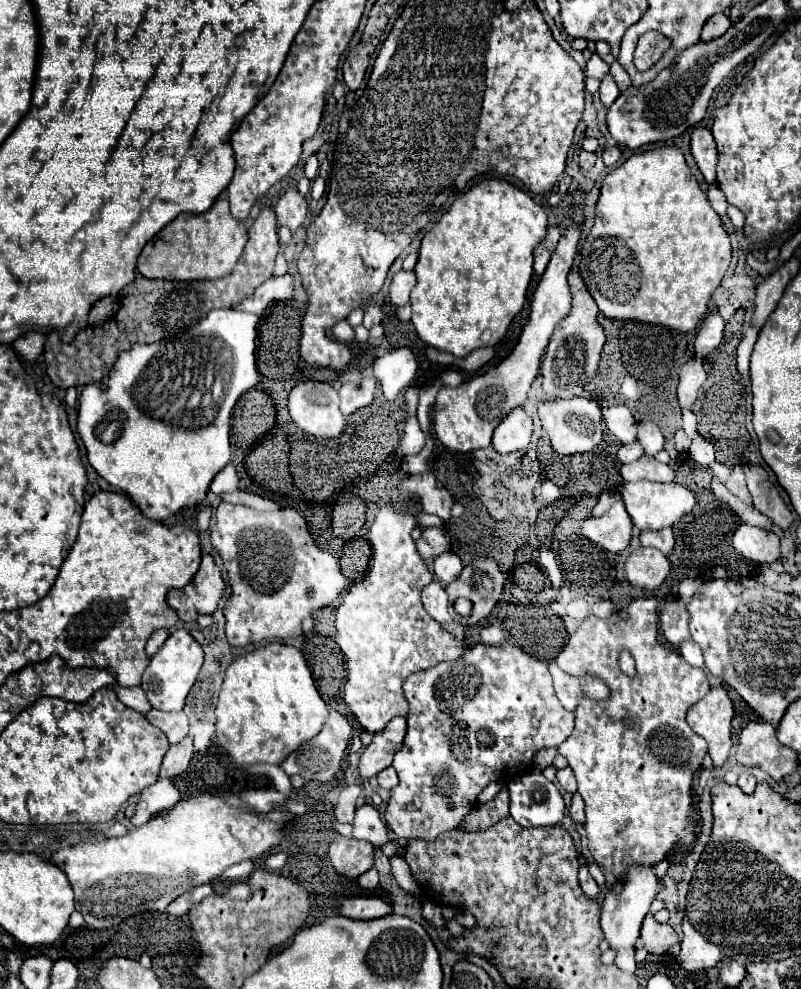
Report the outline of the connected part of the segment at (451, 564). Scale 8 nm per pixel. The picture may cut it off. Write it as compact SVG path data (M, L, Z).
M443 553L435 559L435 575L441 583L451 583L459 575L461 569L463 569L463 563L461 563L459 555Z

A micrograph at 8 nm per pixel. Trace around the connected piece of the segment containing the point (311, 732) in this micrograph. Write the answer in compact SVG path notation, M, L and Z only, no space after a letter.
M269 643L227 667L217 701L215 741L237 765L281 765L289 753L321 731L327 715L301 651L285 643Z

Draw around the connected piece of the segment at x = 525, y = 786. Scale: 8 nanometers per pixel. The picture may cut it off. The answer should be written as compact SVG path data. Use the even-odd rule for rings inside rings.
M531 769L509 783L509 815L521 827L551 827L563 819L565 801L539 769Z

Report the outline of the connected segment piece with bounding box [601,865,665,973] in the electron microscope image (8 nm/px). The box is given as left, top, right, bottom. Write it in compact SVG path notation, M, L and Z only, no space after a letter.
M631 865L627 875L623 879L617 879L617 883L607 891L605 899L603 899L603 907L601 907L601 927L605 933L605 939L609 941L611 949L617 951L615 957L615 965L619 965L623 971L627 973L635 973L637 963L635 963L635 943L639 937L639 929L641 929L641 921L645 919L651 901L655 899L655 895L663 889L663 879L655 875L653 865Z

